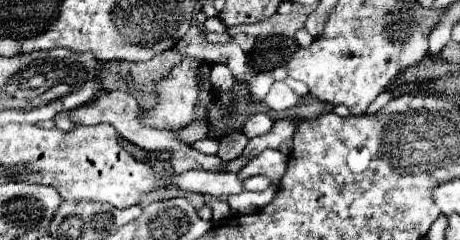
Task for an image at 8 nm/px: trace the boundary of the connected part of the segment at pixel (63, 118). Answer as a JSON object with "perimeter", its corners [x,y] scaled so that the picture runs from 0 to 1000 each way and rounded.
{"perimeter":[[[152,454],[152,463],[135,463],[135,471],[126,471],[122,488],[117,488],[117,513],[122,513],[122,529],[126,538],[139,538],[139,546],[152,546],[152,538],[161,538],[165,529],[165,513],[152,496],[152,471],[157,471],[161,454]]]}

